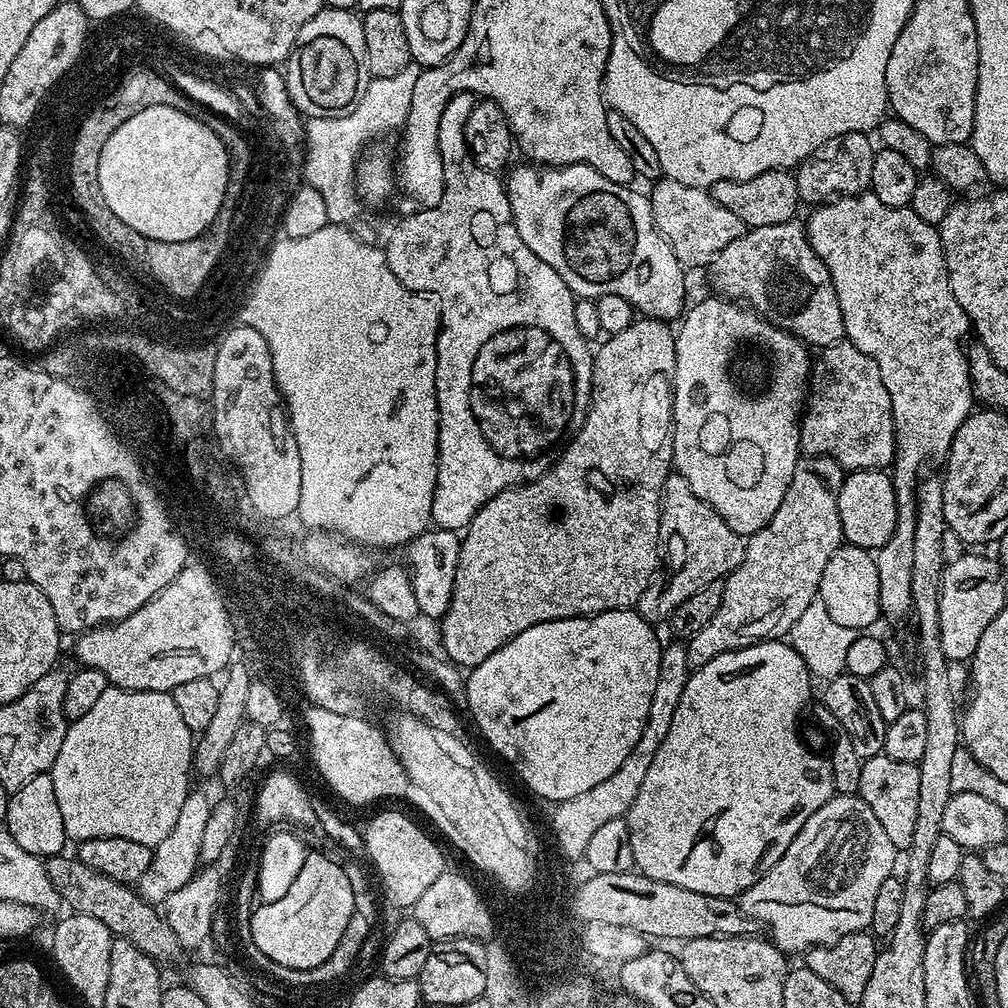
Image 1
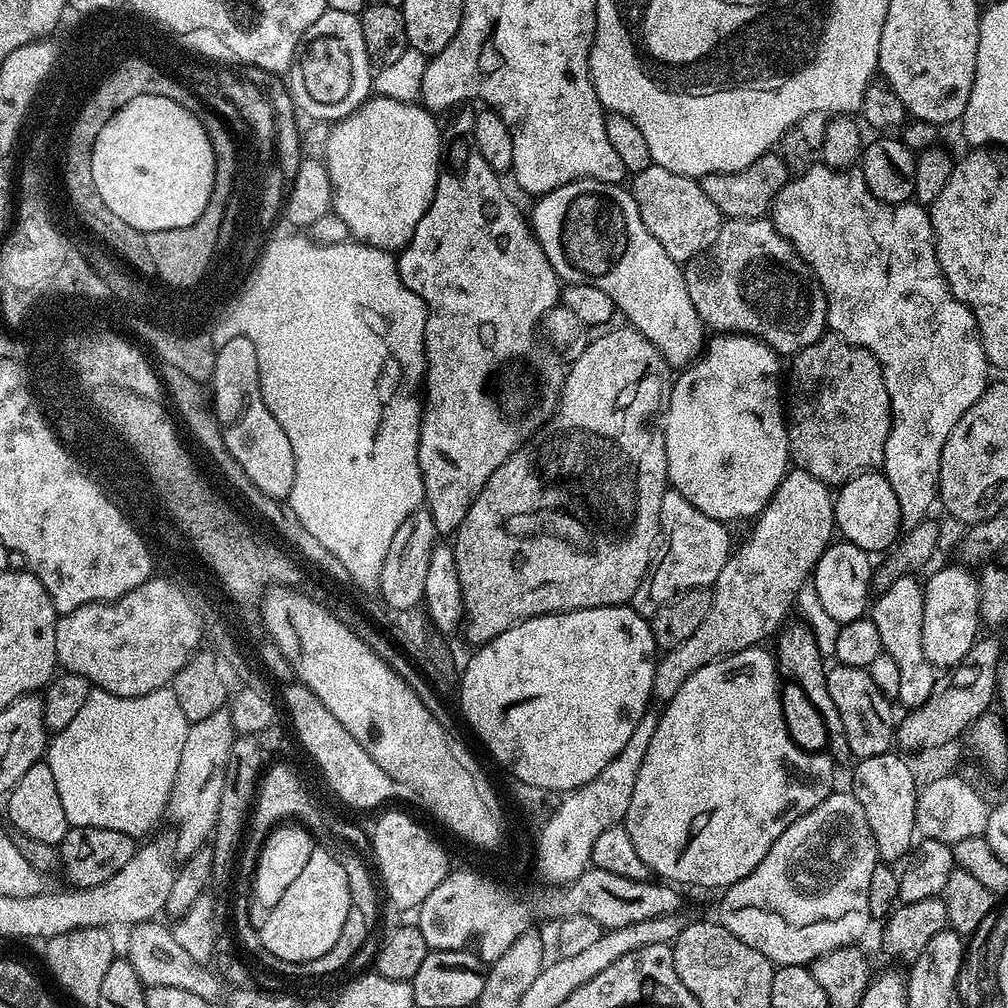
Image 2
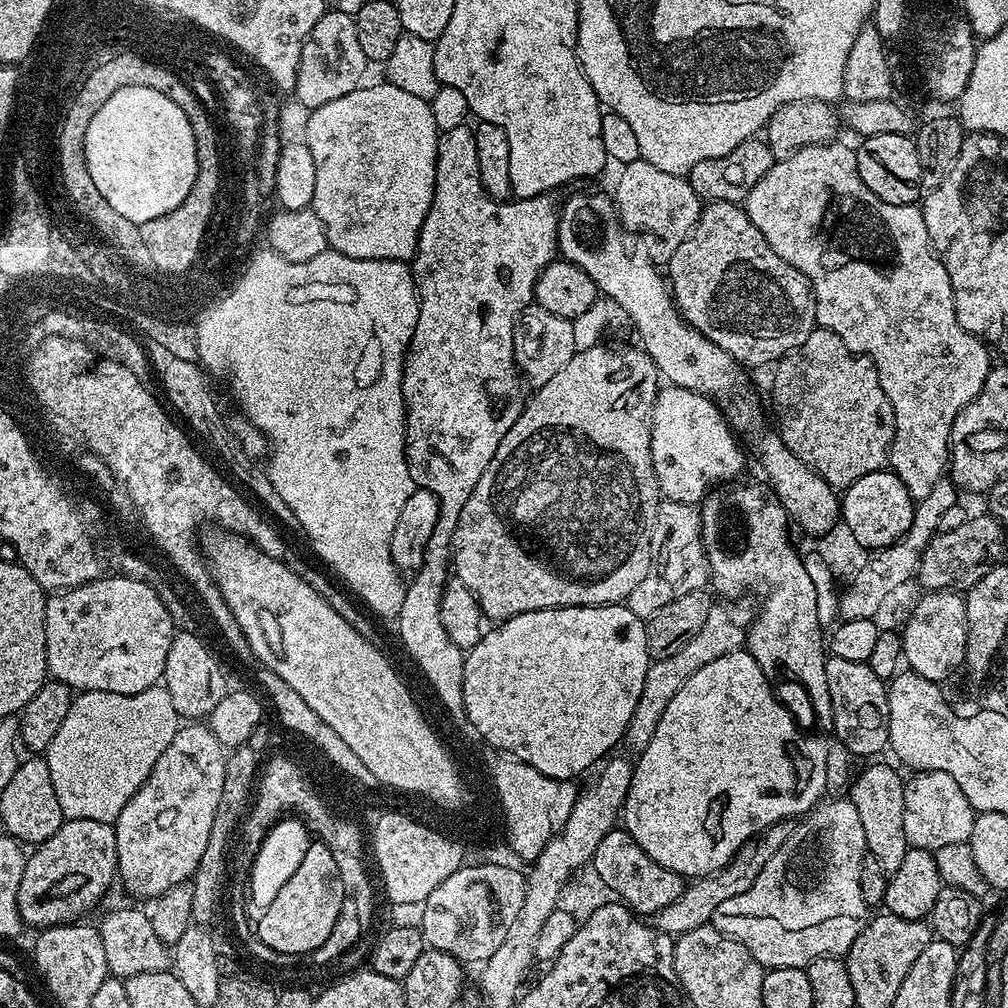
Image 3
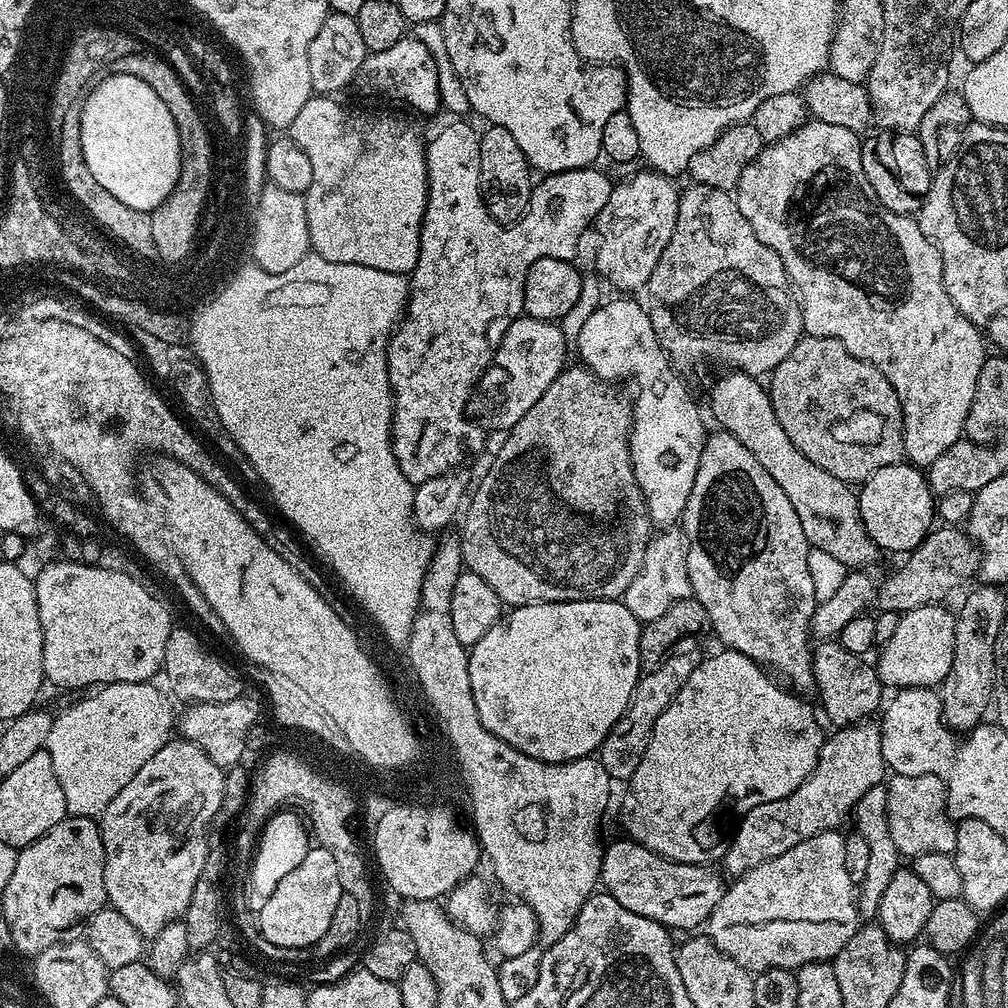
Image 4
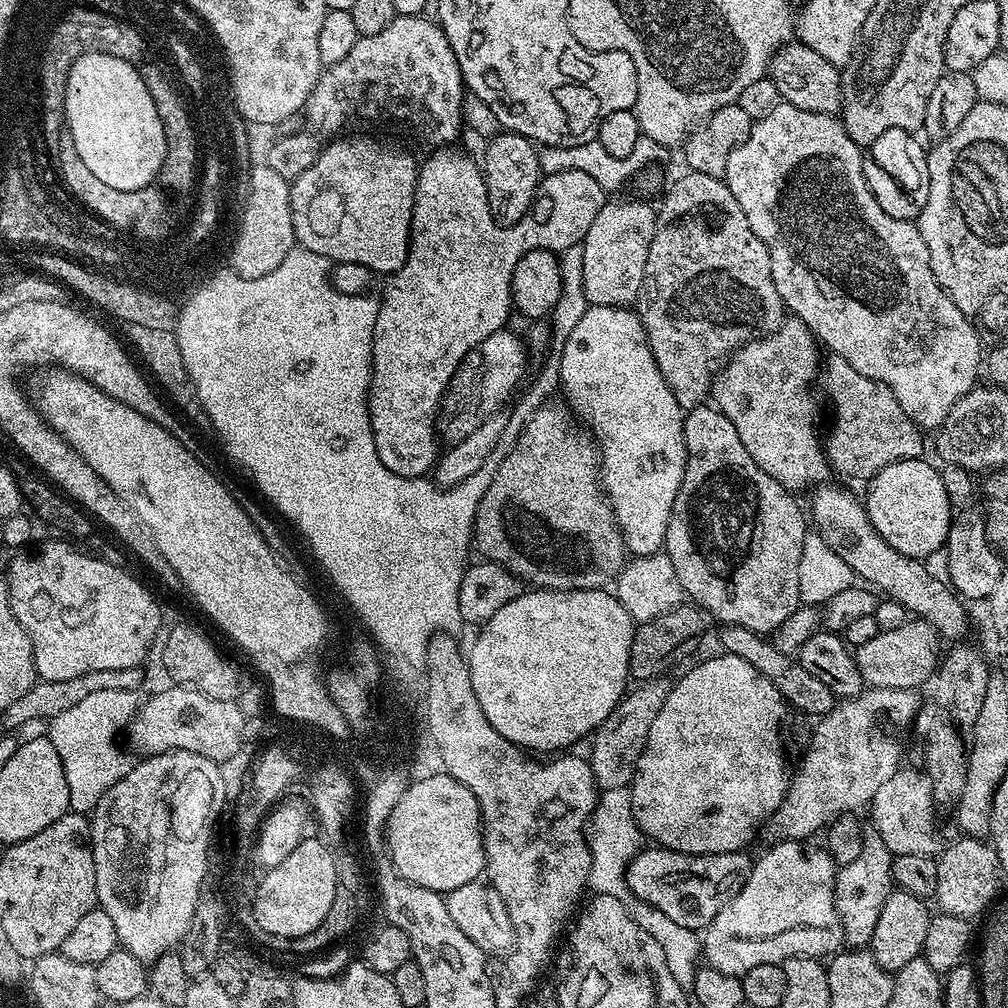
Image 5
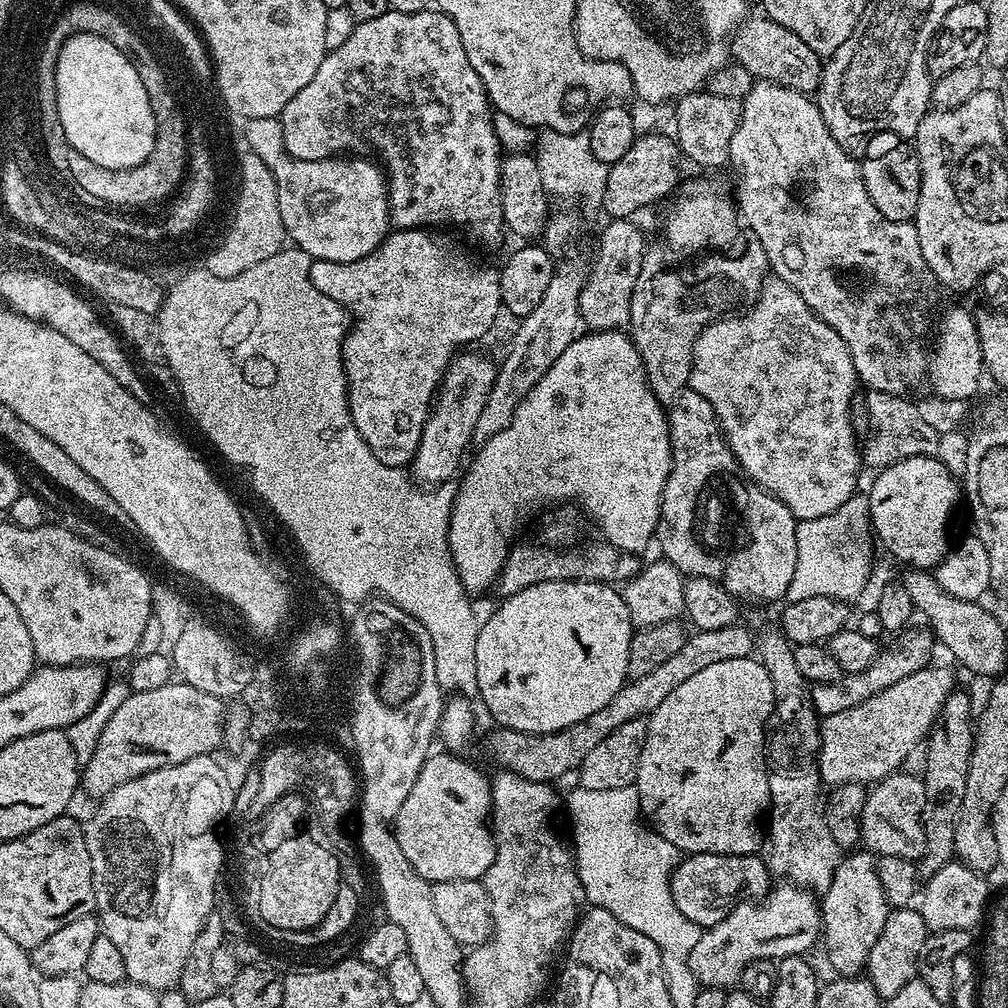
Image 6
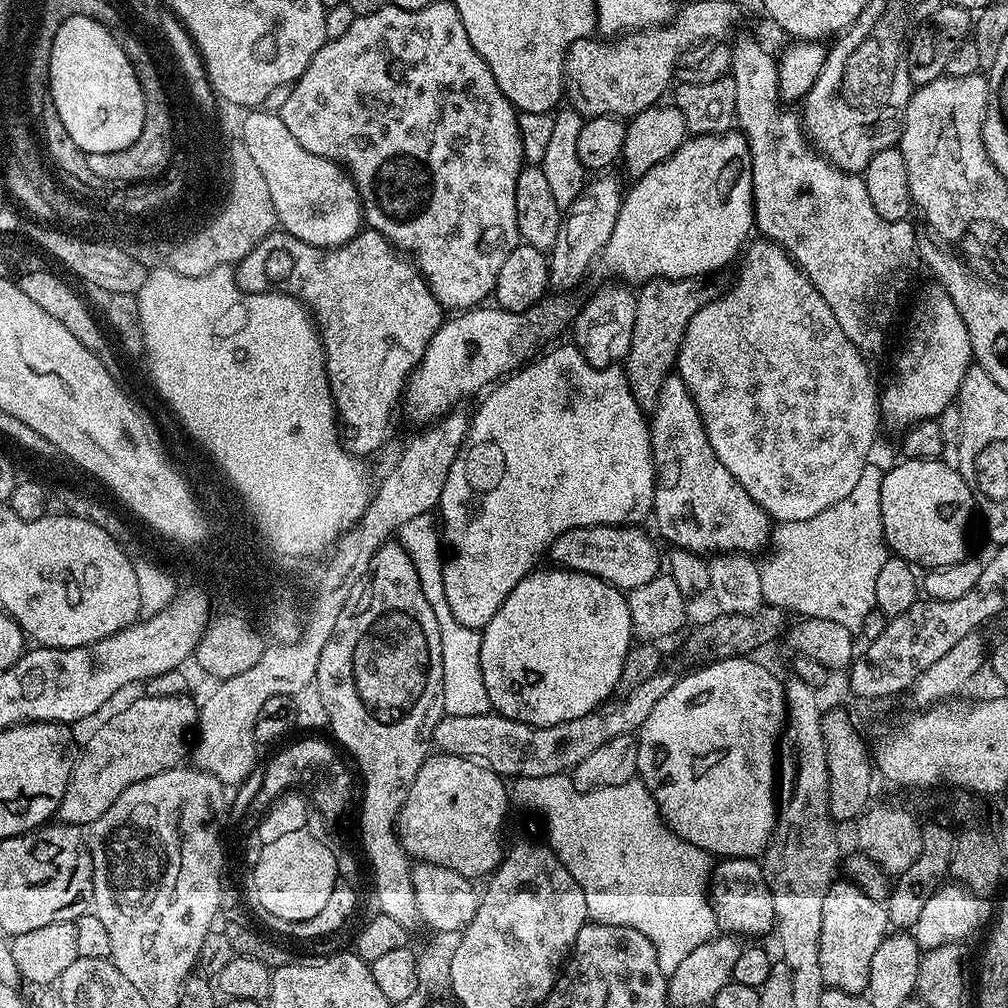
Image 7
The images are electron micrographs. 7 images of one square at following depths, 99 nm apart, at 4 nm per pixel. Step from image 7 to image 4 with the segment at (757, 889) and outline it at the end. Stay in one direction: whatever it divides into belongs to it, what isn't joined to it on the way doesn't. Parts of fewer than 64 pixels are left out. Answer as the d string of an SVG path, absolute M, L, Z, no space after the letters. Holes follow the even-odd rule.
M631 838L623 839L604 848L600 867L600 884L603 891L618 898L618 902L622 902L626 910L634 910L634 914L642 914L642 918L650 918L669 930L699 929L696 927L699 924L701 927L707 921L714 906L718 906L718 902L724 897L725 877L719 871L716 873L715 867L674 862Z

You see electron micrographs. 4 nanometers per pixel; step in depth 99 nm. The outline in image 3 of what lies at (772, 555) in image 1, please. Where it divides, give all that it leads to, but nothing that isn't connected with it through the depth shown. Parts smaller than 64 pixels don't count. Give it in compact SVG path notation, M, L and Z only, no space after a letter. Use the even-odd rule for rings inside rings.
M724 602L713 603L702 630L698 630L698 634L694 634L694 638L690 638L690 642L686 642L682 650L670 654L670 658L649 663L646 682L642 686L642 698L638 698L638 706L634 706L634 718L630 718L622 741L623 747L628 747L632 754L644 752L646 746L650 746L650 738L654 738L654 730L658 730L658 722L666 706L670 706L670 698L674 698L674 694L682 690L690 674L698 674L698 670L702 670L702 666L707 666L709 662L714 662L714 658L722 658L745 647L745 625L736 621L735 614L727 606L729 607Z

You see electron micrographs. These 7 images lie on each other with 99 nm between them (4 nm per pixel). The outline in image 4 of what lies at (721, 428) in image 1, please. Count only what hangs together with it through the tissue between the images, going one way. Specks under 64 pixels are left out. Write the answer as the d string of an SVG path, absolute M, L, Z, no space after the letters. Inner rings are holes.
M636 298L620 299L624 300L601 303L594 310L590 318L582 324L574 348L575 351L580 351L579 363L600 380L620 382L616 380L632 379L636 383L636 396L632 400L632 433L628 435L634 478L647 503L649 521L657 529L668 530L679 521L686 506L686 498L690 498L690 490L694 490L694 474L698 474L698 458L704 445L706 427L704 428L704 420L700 417L699 406L692 401L683 378L676 373L679 371L662 350L654 334L654 326L650 326L647 307L641 301L639 304L632 300Z

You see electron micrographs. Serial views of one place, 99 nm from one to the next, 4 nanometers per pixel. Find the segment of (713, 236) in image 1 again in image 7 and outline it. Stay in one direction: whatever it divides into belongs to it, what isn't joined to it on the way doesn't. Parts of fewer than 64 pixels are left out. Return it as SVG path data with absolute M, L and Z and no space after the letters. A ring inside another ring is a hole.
M608 282L605 288L600 288L596 296L588 300L584 309L574 316L576 337L574 343L580 353L595 368L611 368L619 365L630 350L630 338L634 334L634 314L636 313L636 292L623 282Z

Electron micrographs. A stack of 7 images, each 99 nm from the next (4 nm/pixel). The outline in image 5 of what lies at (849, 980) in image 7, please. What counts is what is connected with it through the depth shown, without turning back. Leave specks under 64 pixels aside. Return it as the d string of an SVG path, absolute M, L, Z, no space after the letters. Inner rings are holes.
M868 826L864 829L858 858L849 864L839 865L834 882L834 906L842 926L843 943L849 949L860 950L871 945L874 926L878 926L878 914L882 914L882 906L886 906L886 898L894 890L892 858L893 854L886 850L886 842L882 842L878 830Z

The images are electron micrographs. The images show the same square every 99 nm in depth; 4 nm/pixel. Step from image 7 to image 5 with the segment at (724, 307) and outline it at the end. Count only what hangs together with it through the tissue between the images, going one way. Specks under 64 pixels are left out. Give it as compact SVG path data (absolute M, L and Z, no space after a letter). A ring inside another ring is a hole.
M795 318L785 319L784 323L778 326L778 330L774 330L768 336L761 336L759 340L752 340L748 344L743 344L732 353L730 359L717 372L715 380L712 382L710 389L710 400L715 407L720 409L722 414L726 414L726 418L730 418L730 422L734 422L734 430L738 430L738 438L742 438L742 446L746 446L746 451L750 454L750 458L754 458L754 462L758 462L758 466L762 470L766 470L766 474L770 474L770 478L774 478L779 484L788 489L793 494L800 494L803 488L811 489L813 486L819 486L829 479L830 465L822 447L822 440L816 437L816 428L812 425L812 415L816 412L816 400L812 397L812 383L817 383L818 373L822 368L822 356L820 360L821 345L818 343L815 334L805 326L801 320Z

